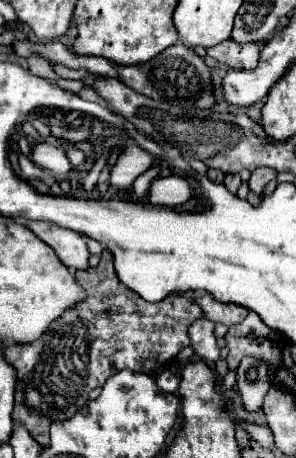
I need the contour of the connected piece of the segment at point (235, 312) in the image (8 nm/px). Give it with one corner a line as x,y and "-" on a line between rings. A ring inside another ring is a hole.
198,293
198,297
194,301
202,307
202,311
206,313
208,319
212,319
214,323
224,323
228,327
242,323
244,317
248,315
246,307
238,307
234,303
220,303
210,293

